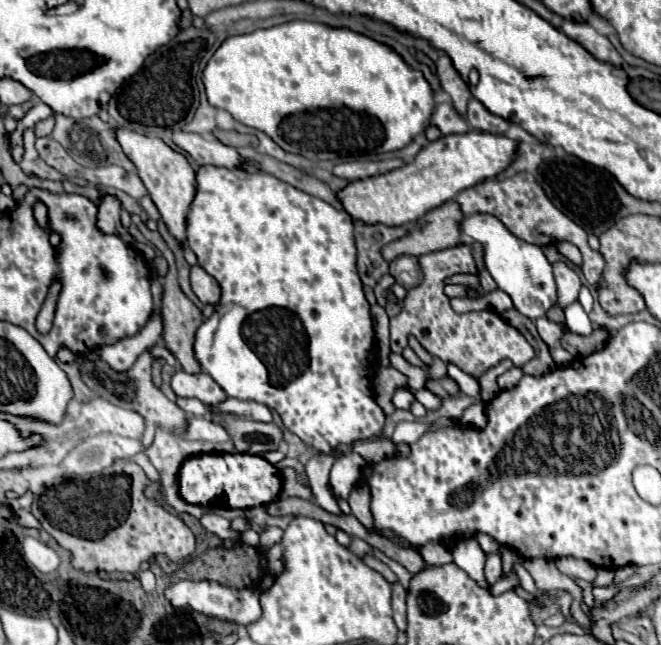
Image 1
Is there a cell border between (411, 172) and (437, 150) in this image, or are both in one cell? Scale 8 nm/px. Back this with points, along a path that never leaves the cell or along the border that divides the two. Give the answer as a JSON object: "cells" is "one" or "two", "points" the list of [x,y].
{"cells":"one","points":[[421,161]]}

